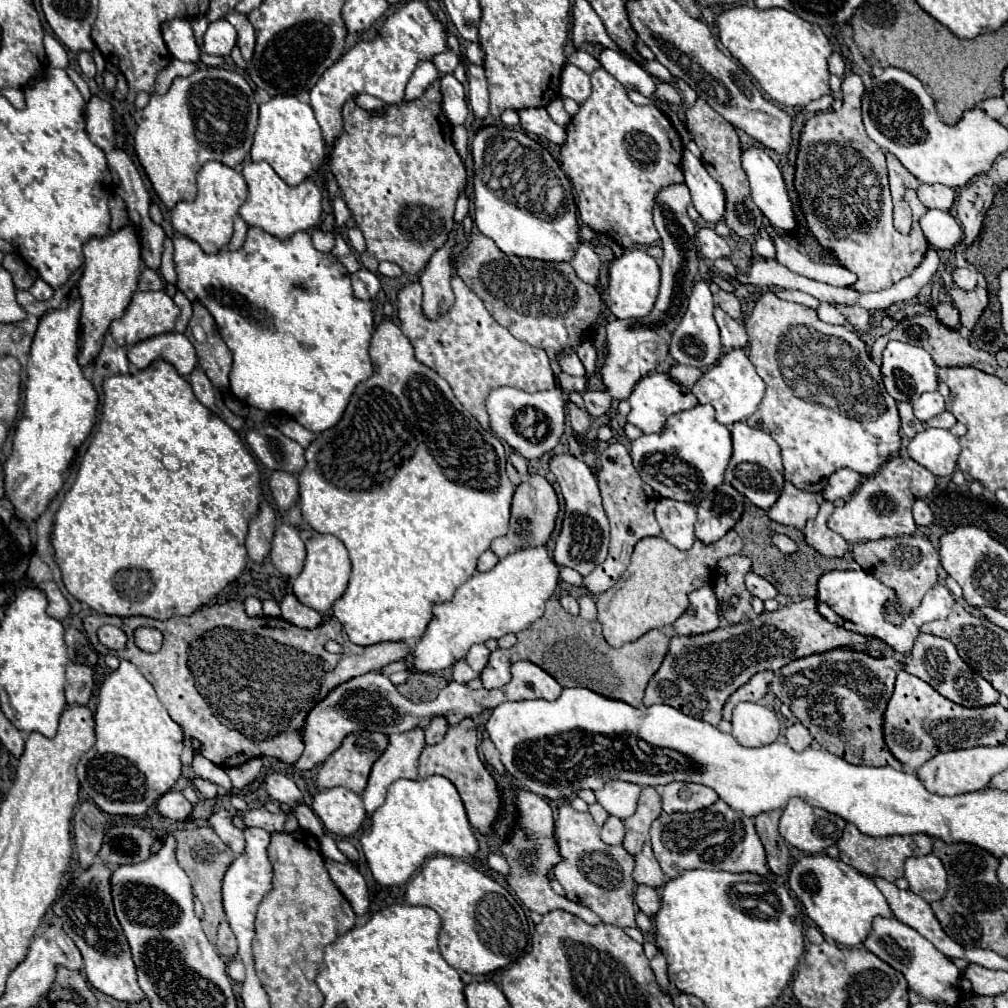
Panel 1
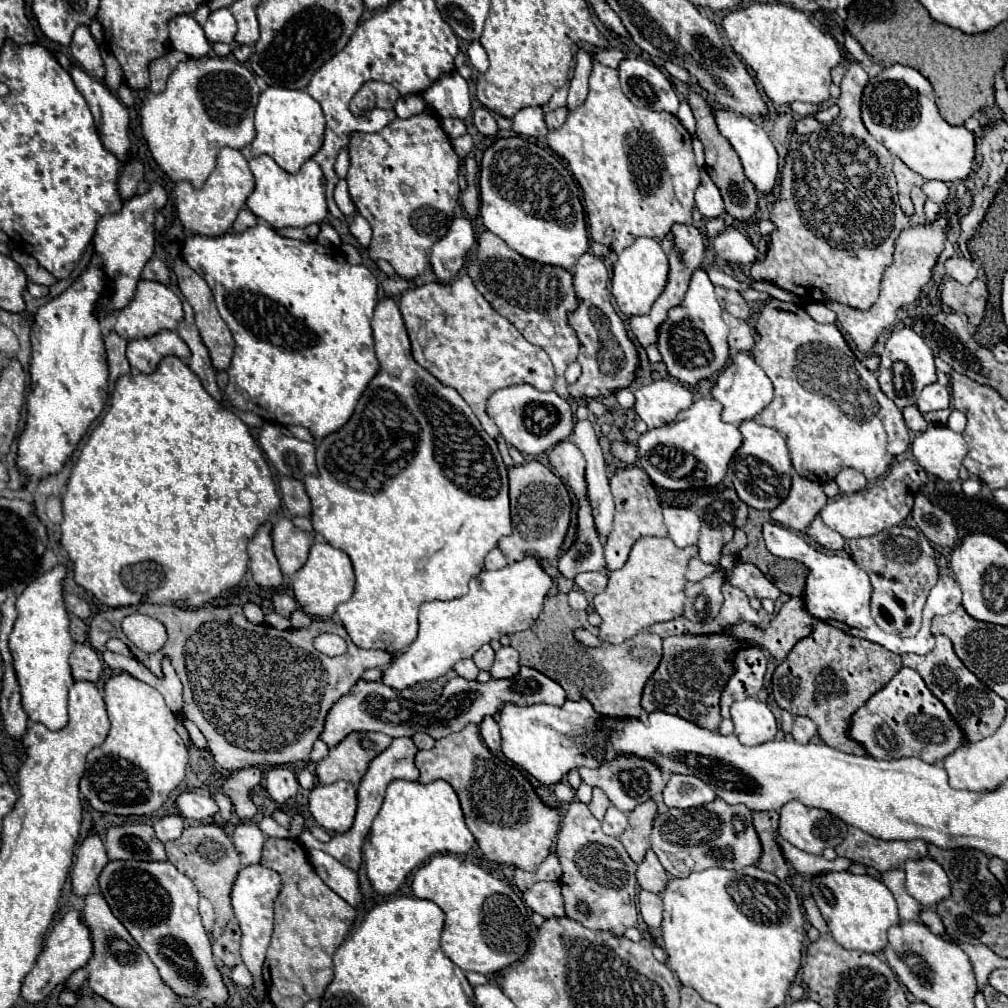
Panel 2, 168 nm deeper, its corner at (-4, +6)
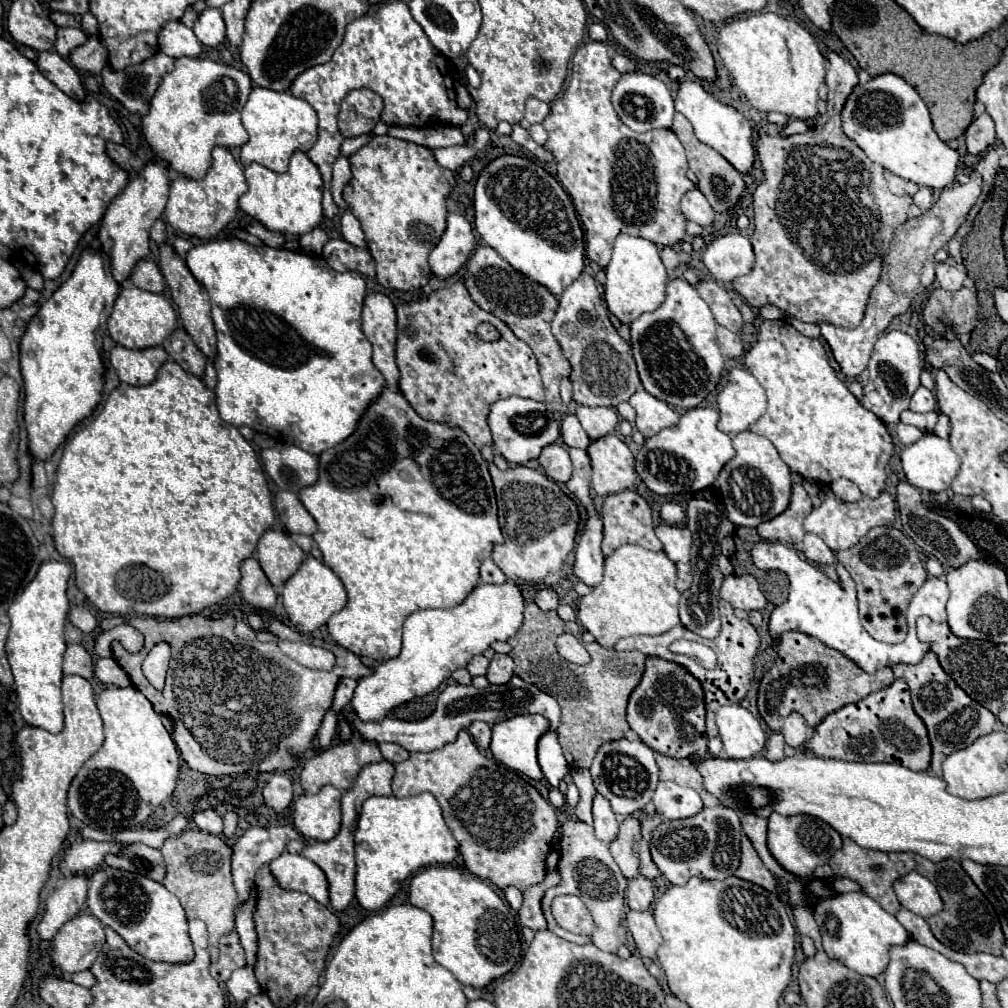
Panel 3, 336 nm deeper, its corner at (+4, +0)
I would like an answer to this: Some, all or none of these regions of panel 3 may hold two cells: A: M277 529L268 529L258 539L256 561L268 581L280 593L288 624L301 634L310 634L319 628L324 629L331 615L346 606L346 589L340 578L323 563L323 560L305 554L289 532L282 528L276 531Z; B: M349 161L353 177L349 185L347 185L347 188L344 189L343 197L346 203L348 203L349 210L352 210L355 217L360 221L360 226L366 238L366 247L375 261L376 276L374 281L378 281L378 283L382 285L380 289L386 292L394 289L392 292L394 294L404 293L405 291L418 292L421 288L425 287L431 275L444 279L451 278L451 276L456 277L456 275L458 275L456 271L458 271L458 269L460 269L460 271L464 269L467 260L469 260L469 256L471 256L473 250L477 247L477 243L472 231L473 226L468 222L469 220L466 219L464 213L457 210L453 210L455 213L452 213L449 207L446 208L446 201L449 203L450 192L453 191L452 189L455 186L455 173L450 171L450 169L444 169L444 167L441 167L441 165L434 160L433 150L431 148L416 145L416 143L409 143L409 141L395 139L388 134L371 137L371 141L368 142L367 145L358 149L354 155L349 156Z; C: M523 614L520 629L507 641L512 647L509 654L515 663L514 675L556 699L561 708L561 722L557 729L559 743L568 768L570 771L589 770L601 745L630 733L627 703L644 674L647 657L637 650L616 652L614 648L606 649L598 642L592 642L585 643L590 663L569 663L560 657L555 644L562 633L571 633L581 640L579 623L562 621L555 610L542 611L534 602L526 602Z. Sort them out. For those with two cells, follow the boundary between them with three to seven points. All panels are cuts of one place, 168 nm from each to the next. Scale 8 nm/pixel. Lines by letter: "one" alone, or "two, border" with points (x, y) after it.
A: two, border (308, 555), (283, 583), (279, 591)
B: two, border (449, 210), (446, 213), (445, 229), (437, 243), (428, 253), (428, 264), (432, 274)
C: one

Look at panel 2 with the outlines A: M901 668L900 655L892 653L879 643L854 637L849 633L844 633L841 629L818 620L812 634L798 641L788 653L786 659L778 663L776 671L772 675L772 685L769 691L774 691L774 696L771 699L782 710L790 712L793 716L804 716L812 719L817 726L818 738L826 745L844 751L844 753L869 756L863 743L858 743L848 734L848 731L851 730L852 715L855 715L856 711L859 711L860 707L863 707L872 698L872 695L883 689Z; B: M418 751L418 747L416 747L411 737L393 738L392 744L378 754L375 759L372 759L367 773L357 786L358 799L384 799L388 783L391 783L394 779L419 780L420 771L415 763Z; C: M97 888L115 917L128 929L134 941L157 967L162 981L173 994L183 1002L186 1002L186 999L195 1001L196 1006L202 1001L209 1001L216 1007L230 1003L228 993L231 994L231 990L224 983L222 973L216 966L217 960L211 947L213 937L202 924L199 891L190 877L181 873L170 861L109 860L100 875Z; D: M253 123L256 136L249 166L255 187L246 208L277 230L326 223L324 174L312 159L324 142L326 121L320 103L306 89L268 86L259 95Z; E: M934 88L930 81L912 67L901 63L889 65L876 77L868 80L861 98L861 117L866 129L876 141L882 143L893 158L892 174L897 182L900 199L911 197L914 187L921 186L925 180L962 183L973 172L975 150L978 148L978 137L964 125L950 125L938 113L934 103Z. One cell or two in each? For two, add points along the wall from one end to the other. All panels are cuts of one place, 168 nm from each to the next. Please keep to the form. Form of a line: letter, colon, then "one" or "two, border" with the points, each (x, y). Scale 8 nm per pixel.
A: one
B: one
C: one
D: two, border (253, 157), (267, 154), (291, 173), (296, 172), (309, 158), (311, 159)
E: two, border (894, 157), (897, 156), (924, 180)

